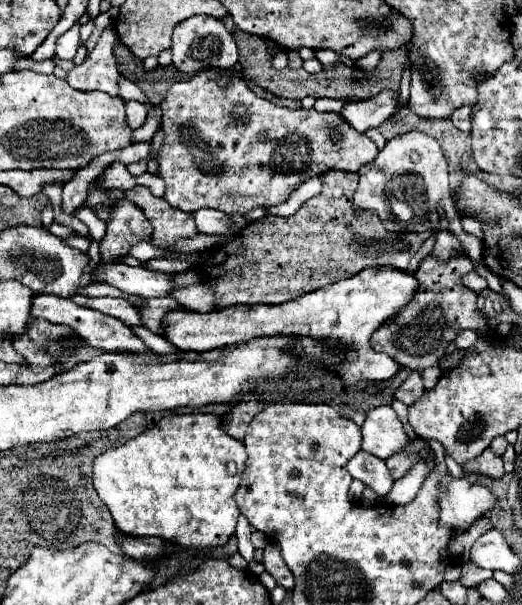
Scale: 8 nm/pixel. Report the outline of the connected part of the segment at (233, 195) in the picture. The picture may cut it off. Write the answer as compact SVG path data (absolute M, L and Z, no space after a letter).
M203 70L199 74L195 74L193 78L185 80L185 82L177 82L171 86L171 90L167 92L165 100L161 102L161 128L163 128L163 146L161 146L161 156L159 156L159 164L161 164L161 170L159 170L159 176L163 176L165 184L167 184L167 190L165 190L165 200L183 210L183 212L195 212L199 208L213 208L213 210L221 210L225 214L247 214L249 210L257 208L257 206L275 206L275 204L281 204L283 200L289 198L289 194L299 186L303 184L307 178L315 176L315 174L323 174L331 168L339 168L339 170L359 170L361 166L369 164L375 160L377 156L377 146L371 138L367 138L365 134L359 134L355 130L351 130L351 126L347 126L347 122L343 122L343 118L339 118L339 114L335 112L317 112L317 110L303 110L303 108L297 108L297 110L289 110L289 108L279 108L279 106L273 106L269 100L263 100L259 96L255 96L247 82L243 78L239 78L237 74L231 78L229 86L221 88L213 74L217 74L215 70Z

